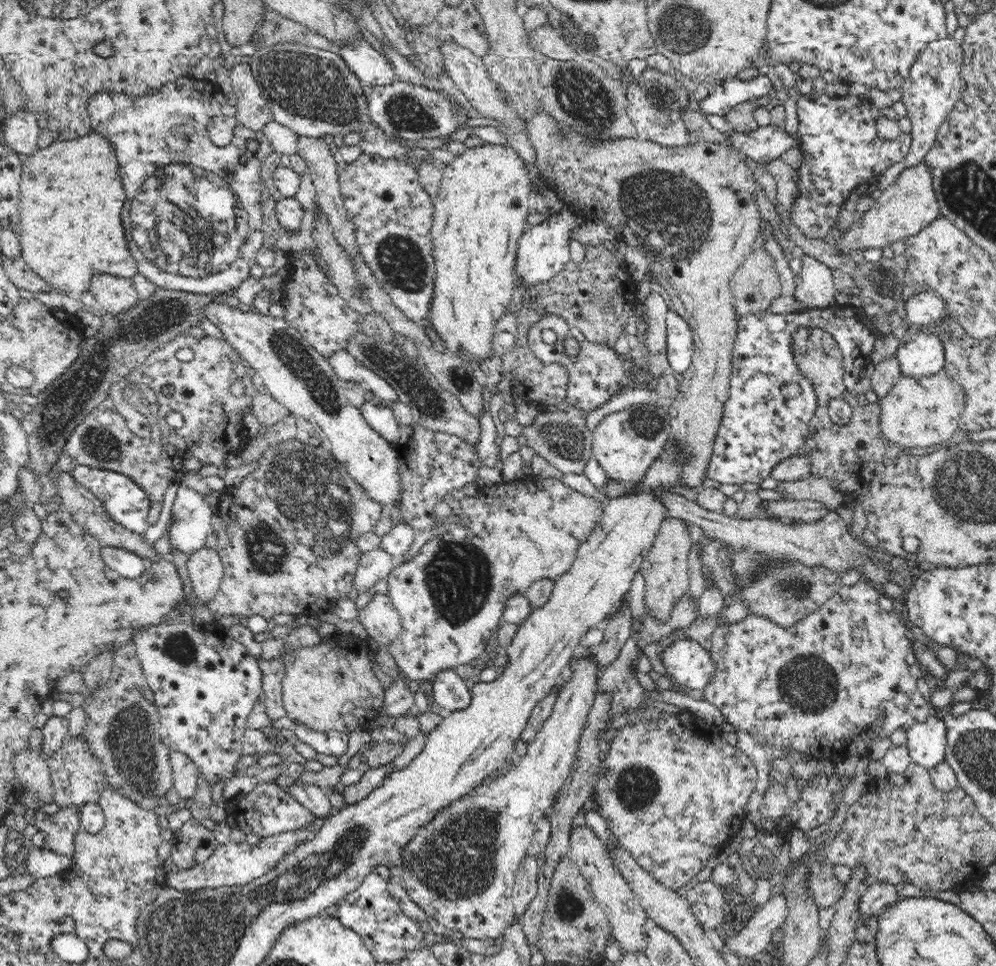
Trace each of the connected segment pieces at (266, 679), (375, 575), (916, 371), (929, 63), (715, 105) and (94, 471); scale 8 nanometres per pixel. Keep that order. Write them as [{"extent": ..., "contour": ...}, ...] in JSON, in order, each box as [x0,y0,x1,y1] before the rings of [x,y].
[{"extent":[259,654,288,722],"contour":[[[283,654],[270,660],[259,660],[259,667],[263,676],[261,680],[262,691],[264,696],[266,696],[266,700],[264,700],[265,707],[267,708],[266,714],[272,722],[288,716],[283,708],[281,684],[285,675],[285,664],[283,664],[282,657]]]},{"extent":[352,547,398,593],"contour":[[[381,547],[362,553],[360,560],[357,561],[357,571],[353,578],[352,590],[357,590],[358,593],[366,592],[378,580],[386,579],[386,576],[395,568],[398,561],[398,558]]]},{"extent":[897,332,945,378],"contour":[[[933,332],[910,333],[897,350],[901,374],[922,378],[943,372],[945,353],[942,340]]]},{"extent":[877,38,964,191],"contour":[[[953,38],[928,43],[926,48],[920,52],[920,56],[916,58],[916,62],[912,64],[908,76],[904,78],[899,90],[903,94],[901,101],[905,104],[907,110],[906,118],[910,119],[912,125],[911,147],[902,162],[890,166],[877,178],[878,189],[883,191],[888,188],[904,168],[916,166],[916,164],[925,160],[926,154],[934,144],[936,133],[939,131],[941,124],[947,120],[960,96],[961,89],[964,87],[961,77],[964,59],[962,45],[960,44]]]},{"extent":[700,74,771,116],"contour":[[[758,74],[747,81],[742,81],[736,77],[717,86],[714,88],[714,92],[700,100],[700,110],[704,115],[725,116],[737,104],[764,96],[769,88],[771,88],[771,82],[768,75]]]},{"extent":[70,465,151,534],"contour":[[[77,465],[70,473],[78,484],[87,488],[95,498],[102,502],[108,516],[112,517],[114,521],[120,523],[124,528],[130,529],[130,531],[144,534],[149,526],[146,517],[151,503],[148,494],[144,493],[143,488],[134,480],[124,476],[124,473],[86,465]]]}]

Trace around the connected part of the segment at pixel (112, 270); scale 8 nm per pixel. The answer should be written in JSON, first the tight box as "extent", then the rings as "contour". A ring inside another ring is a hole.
{"extent":[19,131,138,296],"contour":[[[93,131],[92,134],[86,134],[77,137],[76,140],[54,140],[54,142],[45,147],[39,148],[34,154],[28,155],[24,162],[23,172],[20,181],[20,200],[19,200],[19,216],[20,216],[20,234],[19,240],[21,245],[21,254],[29,268],[40,276],[42,280],[50,284],[50,287],[58,293],[67,294],[69,296],[79,295],[90,289],[90,281],[96,274],[106,274],[114,277],[130,279],[138,273],[137,262],[129,250],[127,244],[128,236],[122,228],[121,212],[126,200],[126,194],[122,189],[122,181],[117,161],[117,154],[114,151],[113,145],[110,144],[101,134]]]}

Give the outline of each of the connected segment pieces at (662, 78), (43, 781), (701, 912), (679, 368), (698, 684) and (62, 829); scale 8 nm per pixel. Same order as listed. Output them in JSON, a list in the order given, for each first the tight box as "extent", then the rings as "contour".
[{"extent":[627,66,690,147],"contour":[[[647,66],[639,78],[629,78],[627,89],[628,114],[636,127],[640,140],[652,141],[665,147],[684,147],[687,144],[686,124],[682,121],[682,110],[690,106],[689,92],[686,86],[674,76],[662,73],[662,70]]]},{"extent":[13,749,54,803],"contour":[[[32,749],[19,751],[13,757],[13,767],[25,789],[37,794],[44,802],[52,803],[54,785],[50,767],[42,754]]]},{"extent":[684,879,725,931],"contour":[[[708,879],[698,882],[686,892],[684,897],[690,903],[696,922],[700,923],[704,931],[708,928],[718,930],[722,914],[724,914],[725,889],[722,885],[714,883],[712,879]]]},{"extent":[666,310,694,374],"contour":[[[674,310],[666,312],[667,318],[667,348],[668,363],[673,373],[682,374],[688,370],[694,355],[692,331],[686,320]]]},{"extent":[663,639,716,693],"contour":[[[676,639],[663,652],[663,665],[674,682],[691,692],[701,693],[712,682],[716,661],[692,639]]]},{"extent":[35,805,80,859],"contour":[[[68,805],[48,815],[41,811],[35,814],[35,826],[38,832],[43,832],[45,842],[40,847],[72,859],[74,854],[74,838],[80,830],[80,807]]]}]

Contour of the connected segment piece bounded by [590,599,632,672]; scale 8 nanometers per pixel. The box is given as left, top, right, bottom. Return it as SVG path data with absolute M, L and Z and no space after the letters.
M627 599L601 625L603 630L602 642L590 648L593 658L595 658L595 663L600 666L600 672L608 664L612 664L616 660L616 656L620 654L624 643L632 636L630 626L631 615Z

